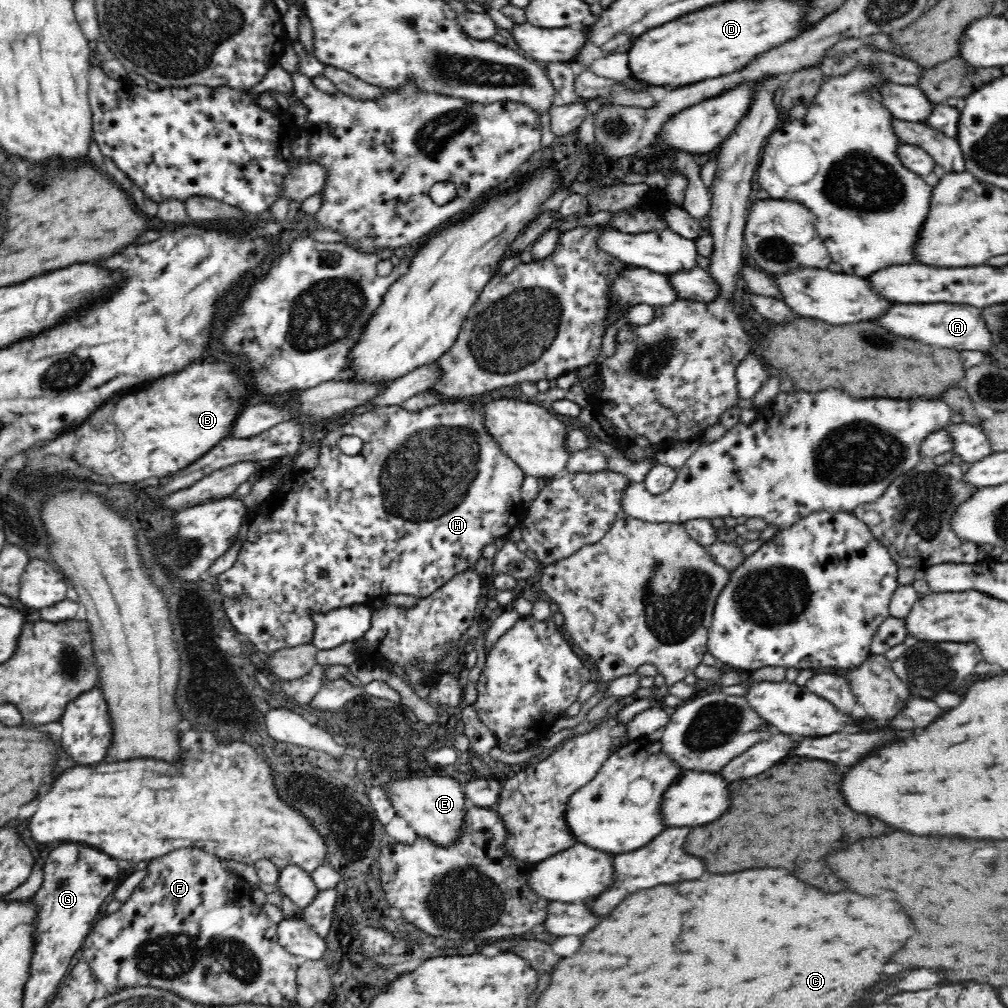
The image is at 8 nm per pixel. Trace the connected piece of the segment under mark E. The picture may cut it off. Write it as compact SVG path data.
M432 775L430 777L408 778L404 780L392 780L385 784L385 789L394 805L397 816L406 819L406 822L416 831L416 834L430 839L434 845L447 847L459 841L465 831L467 810L471 803L465 798L463 787L456 779L448 776Z

